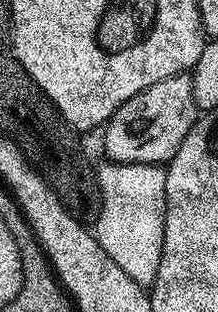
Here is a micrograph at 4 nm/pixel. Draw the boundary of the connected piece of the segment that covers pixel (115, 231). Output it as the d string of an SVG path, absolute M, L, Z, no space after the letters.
M112 163L99 166L105 184L105 210L99 223L99 235L106 249L139 282L156 281L160 253L164 247L166 212L166 167L157 163Z

